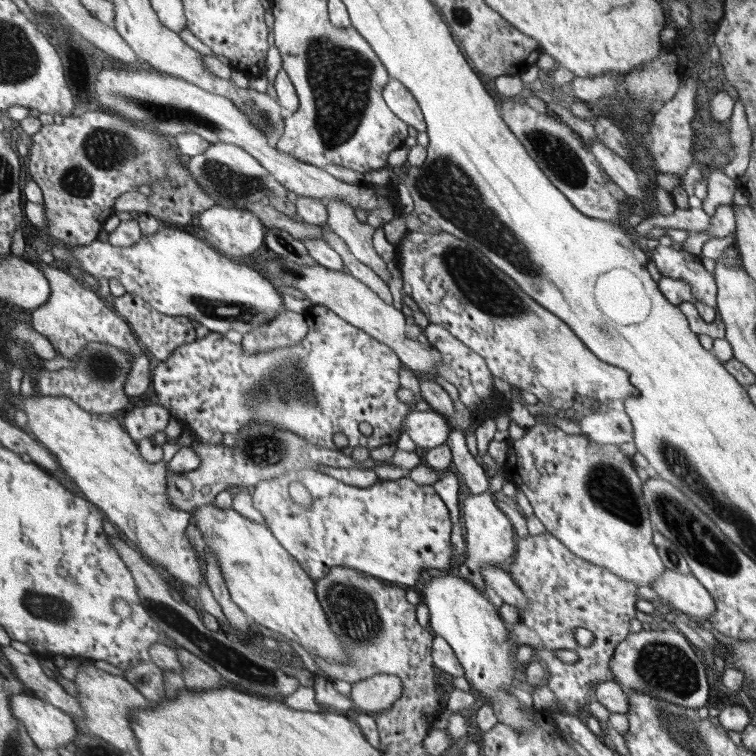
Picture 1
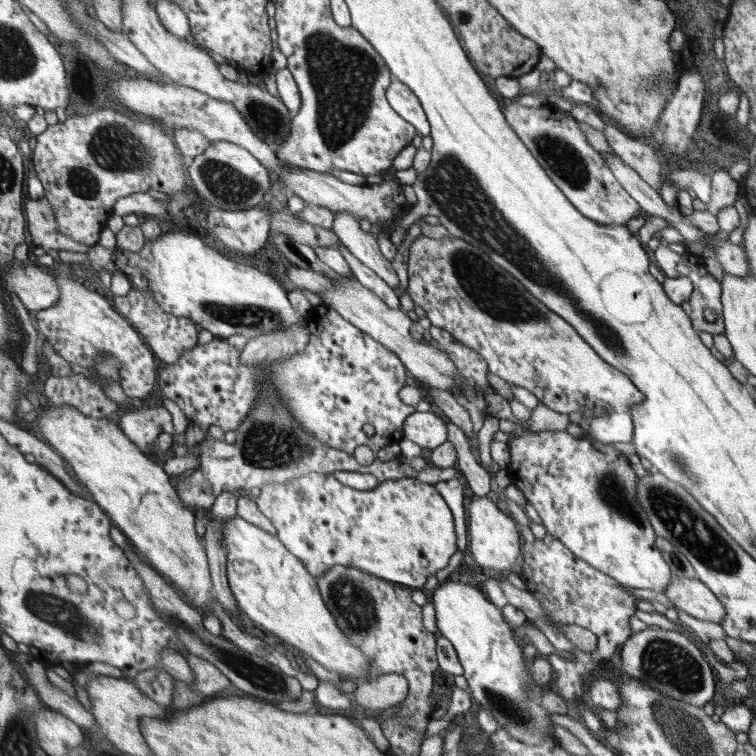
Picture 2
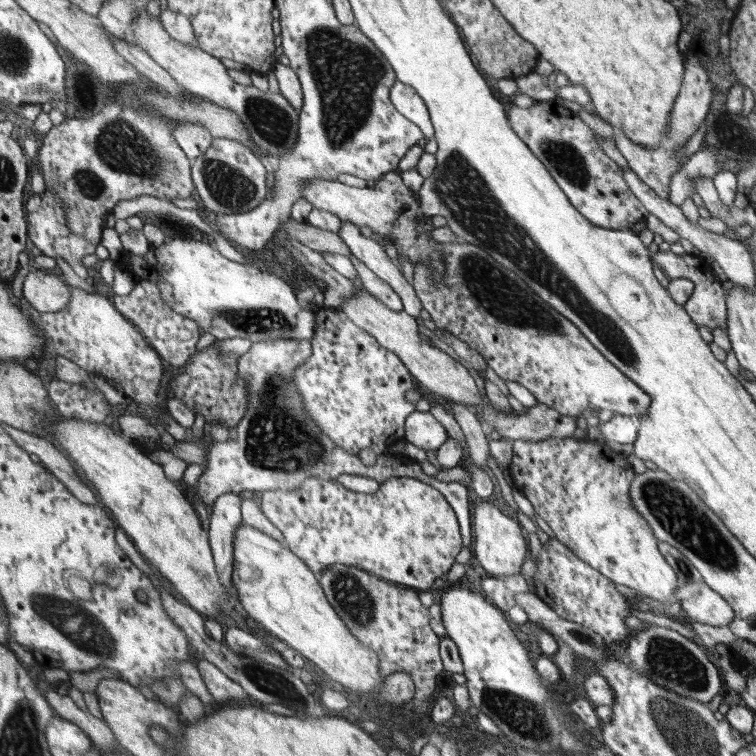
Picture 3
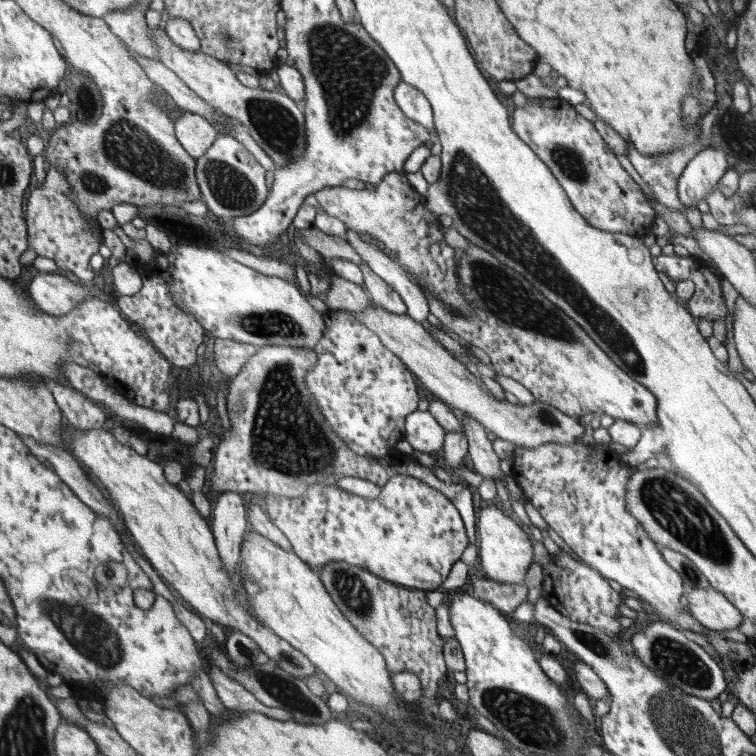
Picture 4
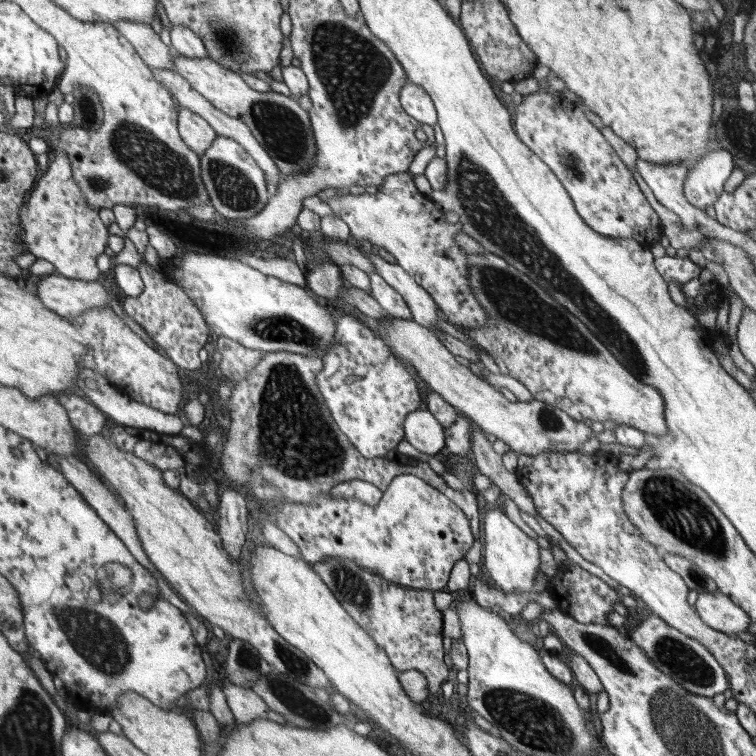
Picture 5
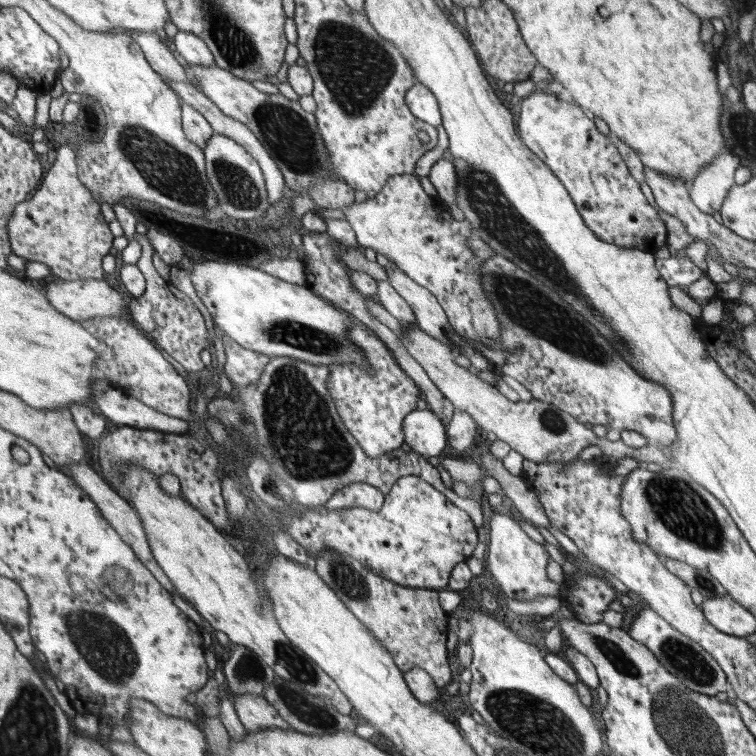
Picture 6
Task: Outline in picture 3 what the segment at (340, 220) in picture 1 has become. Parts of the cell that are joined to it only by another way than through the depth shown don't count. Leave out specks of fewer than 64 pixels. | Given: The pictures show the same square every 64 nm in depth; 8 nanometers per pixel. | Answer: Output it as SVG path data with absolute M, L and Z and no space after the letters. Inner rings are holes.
M342 220L338 234L354 257L361 260L399 294L403 302L403 311L419 319L424 307L413 284L406 281L402 270L386 255L382 241L376 237L362 236L358 227L353 221Z

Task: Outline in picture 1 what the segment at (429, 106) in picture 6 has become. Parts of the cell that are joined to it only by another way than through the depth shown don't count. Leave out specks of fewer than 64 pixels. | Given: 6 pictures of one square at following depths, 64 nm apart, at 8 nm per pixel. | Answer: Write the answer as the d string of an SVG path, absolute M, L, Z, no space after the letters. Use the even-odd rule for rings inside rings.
M389 77L383 91L385 103L401 117L406 124L409 124L412 131L427 132L427 124L414 95L399 80Z

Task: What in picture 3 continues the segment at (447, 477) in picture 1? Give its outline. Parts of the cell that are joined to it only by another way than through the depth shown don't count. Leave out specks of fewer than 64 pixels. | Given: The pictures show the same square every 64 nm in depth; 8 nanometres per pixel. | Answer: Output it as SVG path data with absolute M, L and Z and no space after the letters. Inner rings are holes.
M282 338L254 342L239 360L241 378L249 384L249 410L241 423L236 424L235 435L226 442L209 439L207 460L203 466L198 485L185 486L191 499L202 501L210 508L218 496L240 493L245 490L296 490L311 476L324 480L337 479L342 474L368 476L383 483L388 478L414 477L437 488L452 505L460 522L464 546L471 546L473 520L470 520L470 500L466 485L460 482L440 482L421 470L420 465L404 455L382 455L377 467L364 466L359 457L340 448L310 420L306 414L302 396L293 381L293 372L313 355L310 340L305 338Z

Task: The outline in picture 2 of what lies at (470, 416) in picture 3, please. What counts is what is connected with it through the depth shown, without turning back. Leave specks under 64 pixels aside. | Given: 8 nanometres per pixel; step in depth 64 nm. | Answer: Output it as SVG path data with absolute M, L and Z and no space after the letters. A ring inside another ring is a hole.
M428 387L428 395L431 398L430 402L436 404L442 410L442 414L466 434L469 444L474 447L474 450L478 451L479 438L474 432L474 424L470 420L468 410L464 406L460 406L457 398L446 390Z

